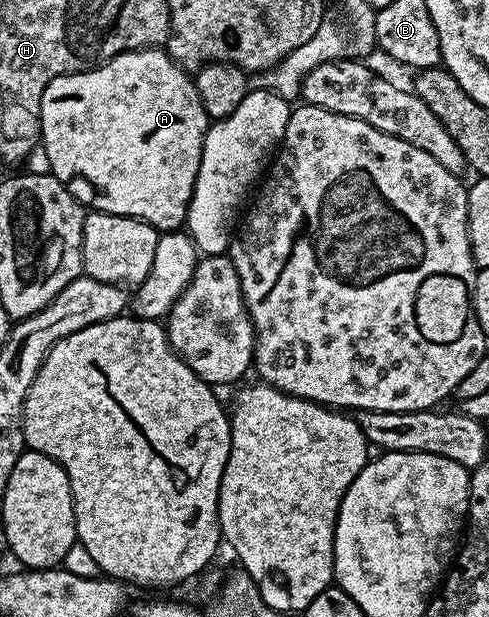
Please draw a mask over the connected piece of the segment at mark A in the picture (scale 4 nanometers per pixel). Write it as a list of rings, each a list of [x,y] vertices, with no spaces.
[[[148,48],[146,50],[130,50],[104,62],[94,70],[84,70],[82,74],[62,74],[57,76],[45,88],[41,96],[41,148],[45,156],[49,156],[49,168],[55,178],[64,184],[70,183],[70,178],[84,178],[99,189],[99,199],[94,209],[105,214],[116,214],[126,218],[140,218],[148,222],[160,232],[175,232],[186,223],[187,209],[193,196],[193,188],[197,180],[197,172],[201,164],[203,141],[207,135],[209,119],[202,107],[201,96],[195,87],[195,79],[182,66],[171,59],[171,55],[163,48]]]

